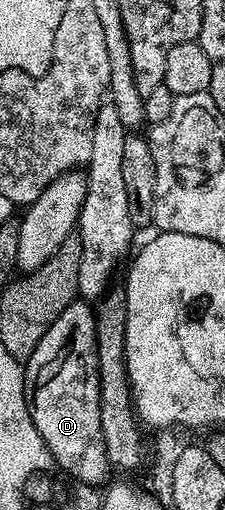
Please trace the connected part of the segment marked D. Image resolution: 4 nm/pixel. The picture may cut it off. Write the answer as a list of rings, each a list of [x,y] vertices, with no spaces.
[[[74,300],[43,334],[35,354],[24,365],[25,397],[29,400],[31,418],[37,435],[43,438],[48,455],[53,456],[78,481],[100,485],[101,479],[111,471],[107,446],[103,442],[103,426],[99,422],[99,366],[97,365],[97,314],[92,303]]]

